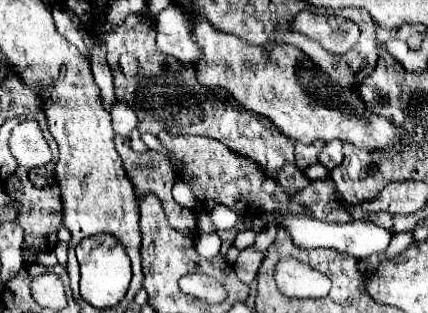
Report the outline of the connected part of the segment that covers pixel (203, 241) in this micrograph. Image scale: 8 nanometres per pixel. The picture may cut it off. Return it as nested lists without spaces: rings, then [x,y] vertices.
[[[213,232],[213,234],[199,234],[197,236],[197,252],[201,252],[201,256],[205,256],[205,258],[215,258],[217,254],[219,254],[219,250],[221,250],[221,238],[217,236],[217,232]]]

